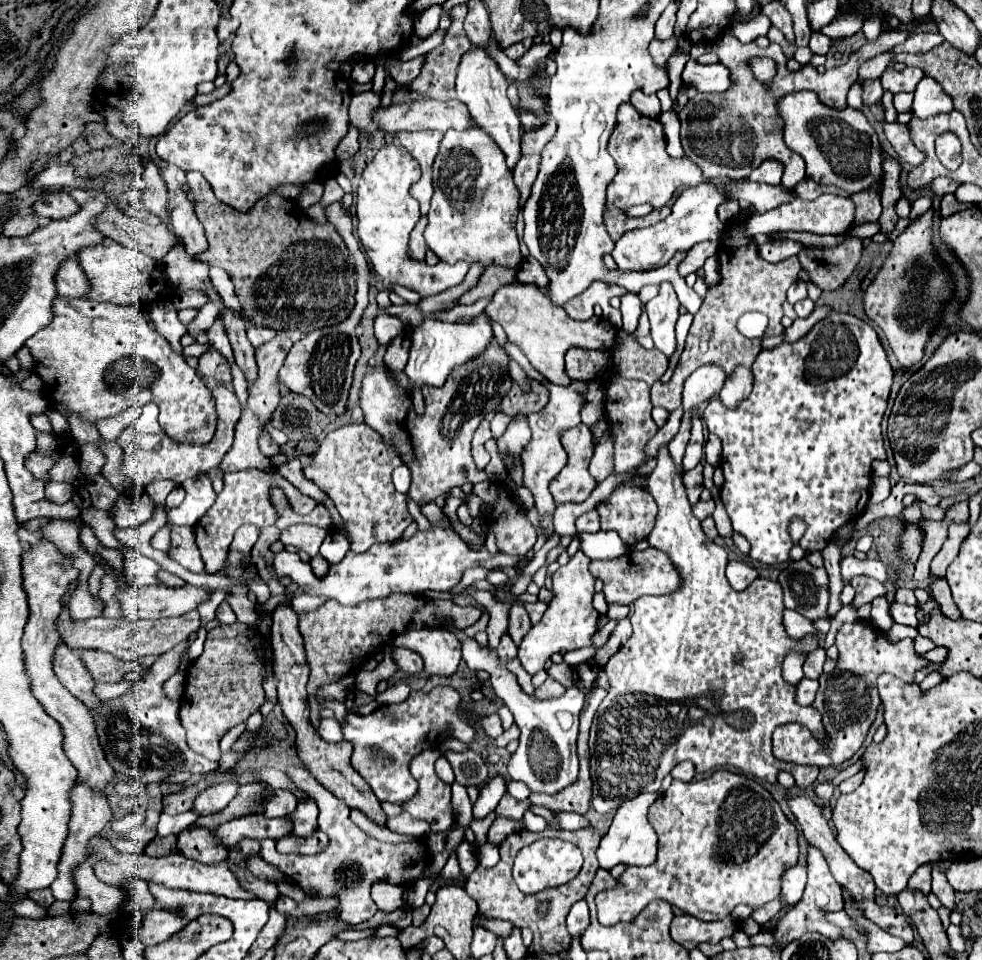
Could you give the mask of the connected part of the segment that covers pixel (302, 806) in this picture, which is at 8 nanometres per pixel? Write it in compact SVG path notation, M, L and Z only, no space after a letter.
M306 797L298 801L296 811L292 811L290 815L290 823L292 823L292 831L290 835L294 837L312 837L314 831L318 829L318 805L314 799Z

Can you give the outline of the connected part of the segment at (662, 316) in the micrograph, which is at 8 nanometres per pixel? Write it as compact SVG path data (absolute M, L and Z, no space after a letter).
M670 281L660 283L660 291L654 299L646 303L646 313L652 327L652 339L654 347L660 349L666 357L670 357L676 349L676 337L674 337L674 323L678 319L678 297Z

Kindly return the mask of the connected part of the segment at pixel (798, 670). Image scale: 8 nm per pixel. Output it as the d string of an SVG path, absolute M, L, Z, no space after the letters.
M788 653L786 655L784 665L782 665L782 675L788 683L798 685L802 681L802 677L804 677L802 663L804 663L804 655L800 655L800 653Z

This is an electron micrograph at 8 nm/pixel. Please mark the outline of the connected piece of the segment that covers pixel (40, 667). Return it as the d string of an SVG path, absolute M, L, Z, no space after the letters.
M38 539L38 543L30 545L22 553L22 583L24 591L28 597L28 607L30 607L30 617L24 627L24 637L22 637L22 649L24 649L24 667L26 675L30 679L30 689L32 695L38 699L38 703L44 707L44 711L56 719L62 727L64 735L64 753L72 761L72 765L78 769L78 777L86 783L90 783L94 789L104 791L106 783L114 779L114 771L108 765L102 747L98 745L98 735L90 717L88 707L84 707L82 701L74 699L60 687L58 679L54 677L52 671L52 655L56 649L56 643L60 639L60 633L56 629L56 619L62 611L62 595L68 591L72 583L78 581L80 571L72 565L72 559L62 555L58 547L48 541L48 539Z

